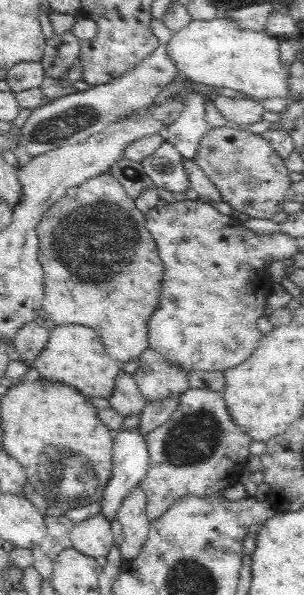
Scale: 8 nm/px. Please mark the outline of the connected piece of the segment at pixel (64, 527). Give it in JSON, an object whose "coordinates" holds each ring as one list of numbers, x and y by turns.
{"coordinates":[[65,513,60,517,45,517,47,536,40,549,47,554,53,562,65,549,72,548,71,531,76,525,66,517]]}

